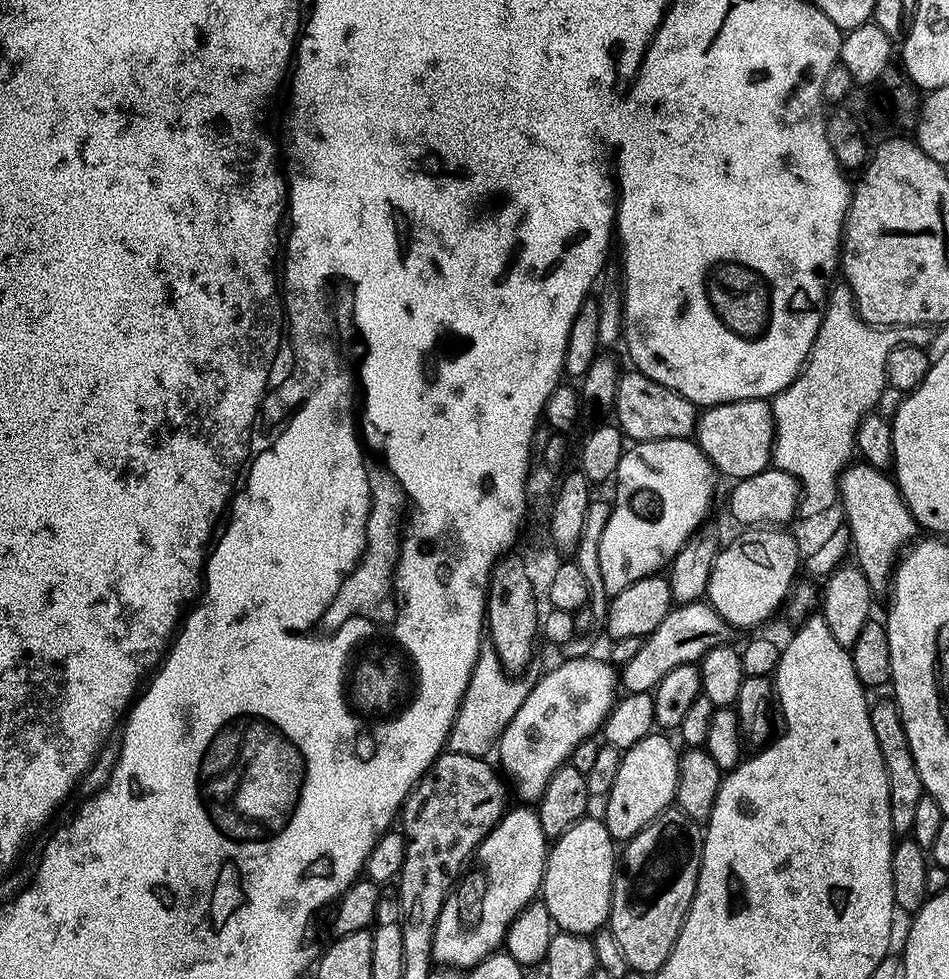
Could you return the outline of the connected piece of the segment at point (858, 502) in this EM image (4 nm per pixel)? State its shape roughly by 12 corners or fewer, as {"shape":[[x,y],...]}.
{"shape":[[852,462],[838,504],[873,593],[918,525],[887,471]]}

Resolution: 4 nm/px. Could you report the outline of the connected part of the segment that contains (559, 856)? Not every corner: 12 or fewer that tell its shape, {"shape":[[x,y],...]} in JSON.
{"shape":[[585,818],[549,847],[542,901],[559,931],[608,924],[618,848]]}

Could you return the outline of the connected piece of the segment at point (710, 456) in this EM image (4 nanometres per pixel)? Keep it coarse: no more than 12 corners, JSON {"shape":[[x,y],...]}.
{"shape":[[768,400],[705,407],[694,433],[721,477],[772,464]]}

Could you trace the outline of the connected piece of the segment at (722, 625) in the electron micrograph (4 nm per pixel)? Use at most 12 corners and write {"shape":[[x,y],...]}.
{"shape":[[707,602],[677,603],[622,668],[652,692],[674,666],[729,643]]}

